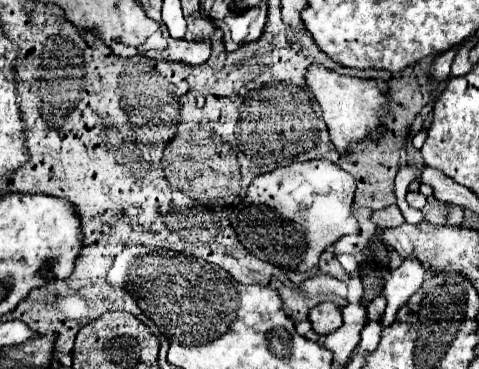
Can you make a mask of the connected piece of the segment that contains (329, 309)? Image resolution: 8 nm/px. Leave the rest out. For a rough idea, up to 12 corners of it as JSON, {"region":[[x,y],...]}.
{"region":[[320,302],[310,310],[316,334],[340,328],[342,314],[334,302]]}

